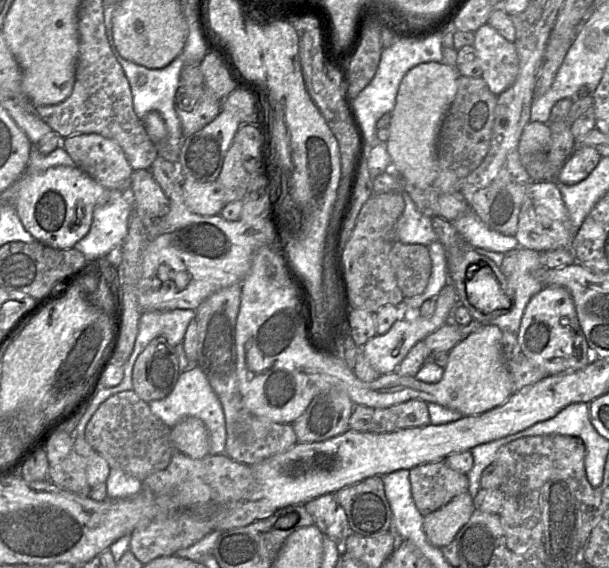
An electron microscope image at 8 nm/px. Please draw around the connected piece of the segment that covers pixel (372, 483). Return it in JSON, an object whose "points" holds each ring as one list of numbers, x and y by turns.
{"points":[[374,476,334,493,344,509,350,532,376,537,391,529,392,512,382,477]]}

